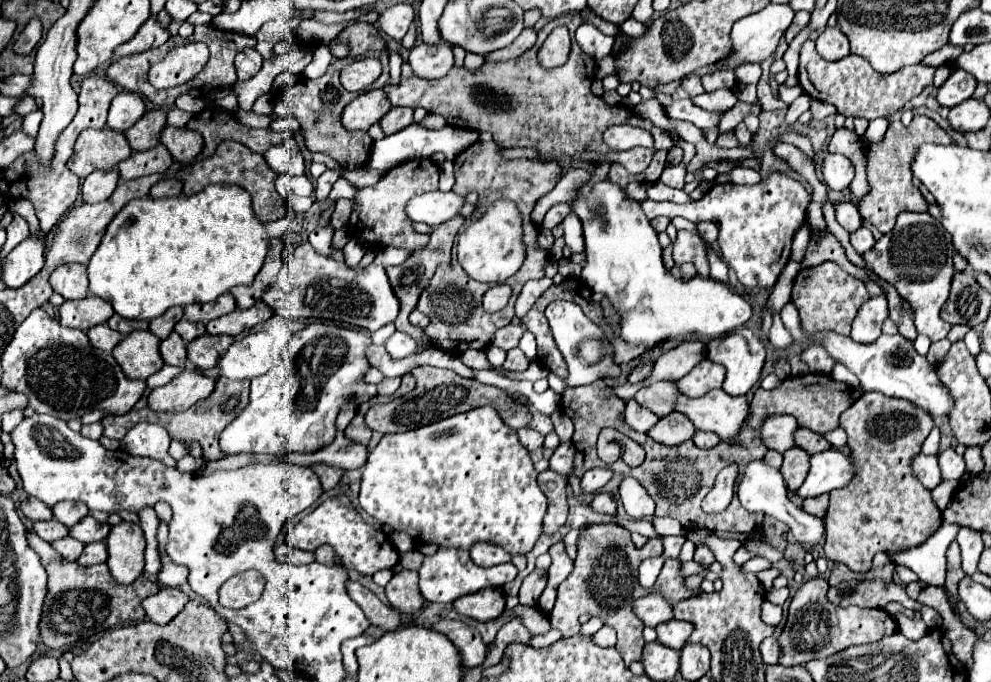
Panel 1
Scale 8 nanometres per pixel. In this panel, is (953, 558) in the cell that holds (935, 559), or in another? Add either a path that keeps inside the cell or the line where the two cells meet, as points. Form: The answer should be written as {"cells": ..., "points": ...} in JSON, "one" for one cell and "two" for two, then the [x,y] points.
{"cells":"two","points":[[955,540],[949,545],[946,554],[947,566],[945,581],[947,589],[951,592],[951,595],[955,598],[955,601],[957,602]]}

